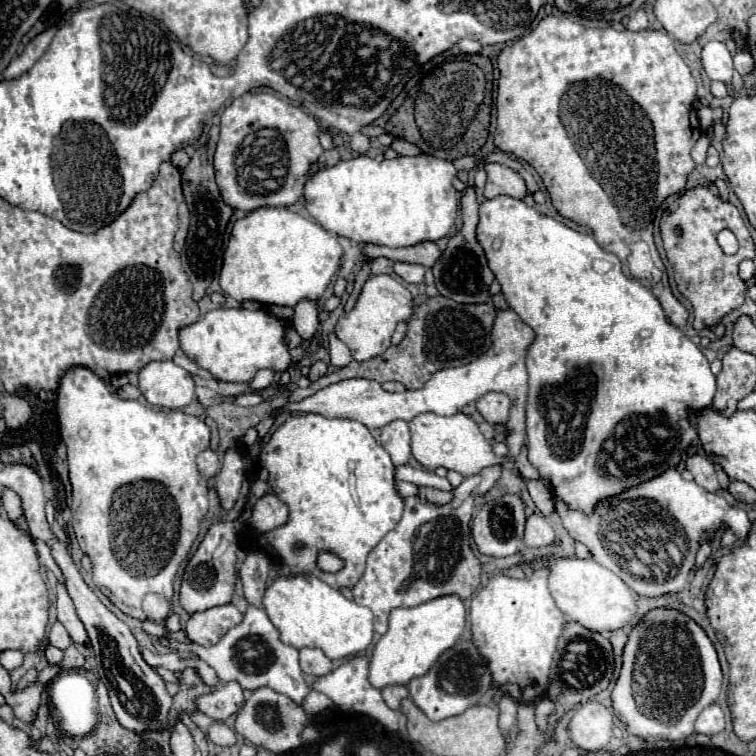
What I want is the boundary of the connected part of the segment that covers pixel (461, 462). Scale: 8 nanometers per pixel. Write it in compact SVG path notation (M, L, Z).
M434 413L416 415L410 421L410 433L412 433L412 455L414 455L414 459L430 471L444 467L448 471L458 471L464 477L470 477L470 475L476 475L482 469L492 467L492 465L508 467L508 459L500 457L492 451L492 445L482 435L478 423L464 413L456 413L450 417L440 417Z

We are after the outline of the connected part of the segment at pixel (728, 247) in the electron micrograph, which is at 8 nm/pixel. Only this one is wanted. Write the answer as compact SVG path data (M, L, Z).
M724 229L724 231L718 233L718 245L722 247L722 251L726 255L734 255L738 251L738 241L736 241L734 233L728 231L728 229Z

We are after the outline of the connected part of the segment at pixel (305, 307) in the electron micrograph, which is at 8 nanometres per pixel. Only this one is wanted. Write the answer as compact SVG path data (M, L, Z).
M302 299L294 307L294 329L302 339L310 339L318 327L318 301Z

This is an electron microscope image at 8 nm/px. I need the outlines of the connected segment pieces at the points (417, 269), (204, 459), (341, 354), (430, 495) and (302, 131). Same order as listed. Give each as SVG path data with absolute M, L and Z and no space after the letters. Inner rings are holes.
M394 263L394 271L400 279L406 283L422 283L424 281L424 271L426 267L422 265L412 265L412 263Z
M204 449L204 451L196 457L196 463L198 463L198 471L200 471L206 479L214 477L214 475L218 473L218 469L220 469L218 455L216 455L216 451L212 451L212 449Z
M330 335L330 359L332 363L336 363L336 367L344 367L344 359L350 357L348 347L336 339L336 335Z
M418 487L418 497L422 501L444 505L444 503L448 503L452 499L452 493L446 493L446 491L440 491L440 489L432 489L432 487Z
M244 93L234 99L220 117L220 139L214 155L216 181L224 193L224 201L234 209L252 211L260 207L288 207L302 195L310 165L318 161L322 151L324 149L318 141L318 123L312 115L270 93Z

